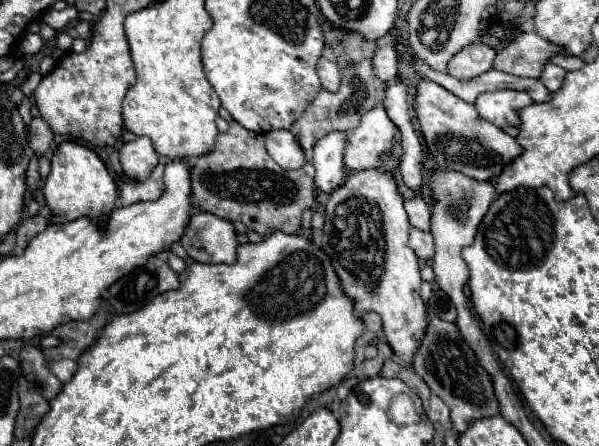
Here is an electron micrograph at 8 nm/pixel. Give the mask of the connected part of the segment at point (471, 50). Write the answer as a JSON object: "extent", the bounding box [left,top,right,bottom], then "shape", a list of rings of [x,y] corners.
{"extent":[448,42,496,82],"shape":[[[480,42],[466,46],[464,50],[460,50],[448,64],[448,72],[458,78],[460,82],[472,80],[480,74],[484,74],[486,70],[494,68],[494,56],[496,52]]]}

